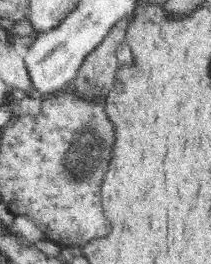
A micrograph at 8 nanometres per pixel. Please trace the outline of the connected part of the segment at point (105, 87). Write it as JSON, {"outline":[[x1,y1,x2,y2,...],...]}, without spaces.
{"outline":[[123,20,113,26,111,33,100,41,100,45,84,57,75,79,70,83,75,93,79,93,83,99,96,101,102,97,105,99,110,93,120,66,116,58,116,47,125,41,132,20]]}

